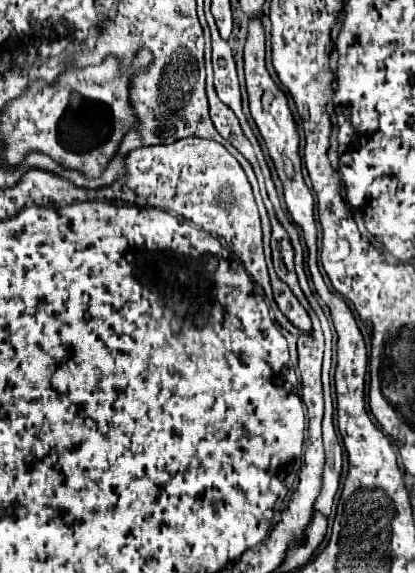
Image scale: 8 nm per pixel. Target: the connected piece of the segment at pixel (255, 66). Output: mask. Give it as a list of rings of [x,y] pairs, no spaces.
[[[252,18],[248,24],[248,38],[244,46],[244,72],[246,72],[246,90],[250,100],[250,114],[268,146],[268,152],[274,160],[276,172],[284,184],[284,200],[288,208],[314,208],[314,198],[302,178],[302,160],[300,160],[300,136],[294,122],[294,116],[288,108],[286,94],[276,86],[264,64],[264,26],[260,18]]]

